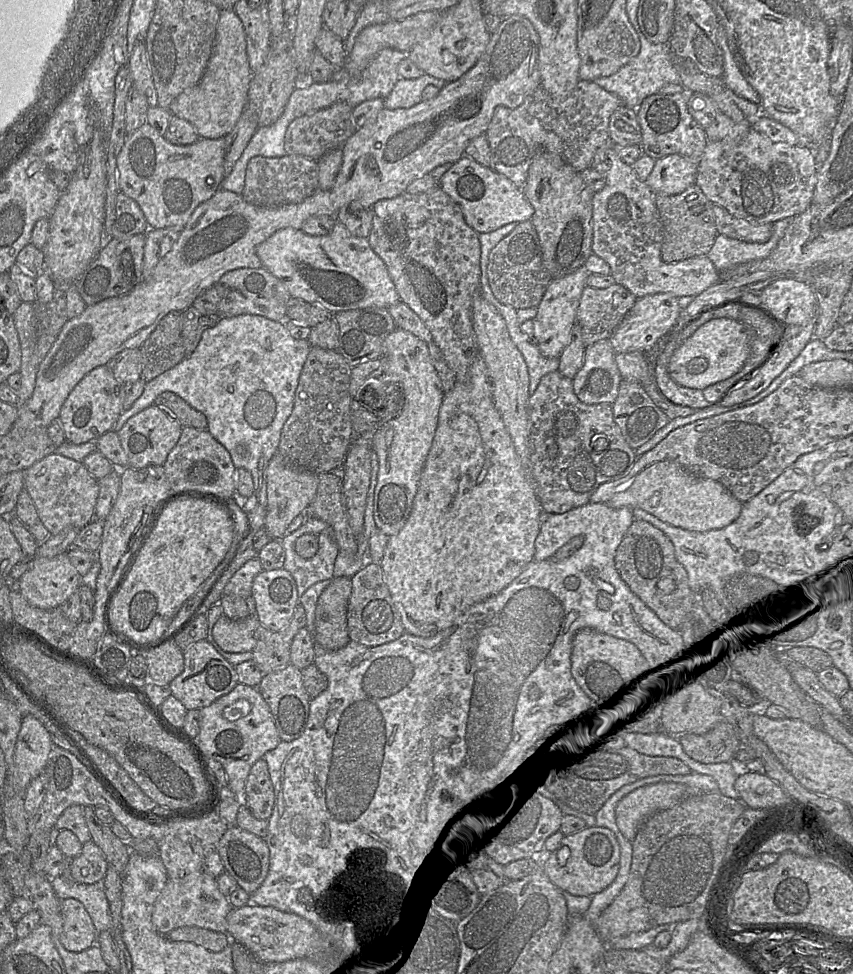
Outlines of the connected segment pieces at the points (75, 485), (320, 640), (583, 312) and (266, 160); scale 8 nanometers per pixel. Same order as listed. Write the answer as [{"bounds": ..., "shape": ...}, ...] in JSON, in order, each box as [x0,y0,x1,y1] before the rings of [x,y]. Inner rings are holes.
[{"bounds":[24,452,99,535],"shape":[[[53,452],[24,470],[24,488],[31,496],[40,521],[51,535],[67,527],[83,528],[95,519],[95,507],[99,495],[99,480],[96,480],[82,462]]]},{"bounds":[314,577,352,651],"shape":[[[348,577],[333,578],[319,596],[315,611],[314,643],[327,651],[345,647],[351,640],[347,627],[347,608],[352,582]]]},{"bounds":[576,283,638,347],"shape":[[[617,283],[599,289],[586,286],[577,309],[576,324],[588,347],[609,339],[638,298]]]},{"bounds":[241,156,318,207],"shape":[[[256,156],[246,167],[245,186],[241,193],[243,199],[260,207],[277,207],[297,204],[311,196],[318,189],[317,161],[300,156],[283,157]]]}]

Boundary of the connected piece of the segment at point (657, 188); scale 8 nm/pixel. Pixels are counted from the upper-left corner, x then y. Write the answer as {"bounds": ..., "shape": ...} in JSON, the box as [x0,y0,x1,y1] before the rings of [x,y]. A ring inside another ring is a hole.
{"bounds":[645,154,697,195],"shape":[[[679,154],[655,161],[645,183],[656,194],[677,195],[695,183],[697,162]]]}

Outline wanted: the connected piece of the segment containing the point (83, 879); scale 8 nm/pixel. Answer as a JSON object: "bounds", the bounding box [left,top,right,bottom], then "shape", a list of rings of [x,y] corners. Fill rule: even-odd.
{"bounds":[67,840,108,883],"shape":[[[90,840],[83,845],[81,853],[69,862],[67,874],[78,883],[103,882],[108,865],[102,850]]]}

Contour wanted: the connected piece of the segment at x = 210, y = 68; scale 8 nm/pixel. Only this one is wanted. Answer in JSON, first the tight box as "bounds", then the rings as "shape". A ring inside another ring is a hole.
{"bounds":[169,9,252,138],"shape":[[[233,9],[221,10],[211,55],[201,80],[194,87],[182,92],[171,103],[169,111],[191,123],[199,138],[223,138],[232,131],[247,107],[252,75],[243,24]]]}

